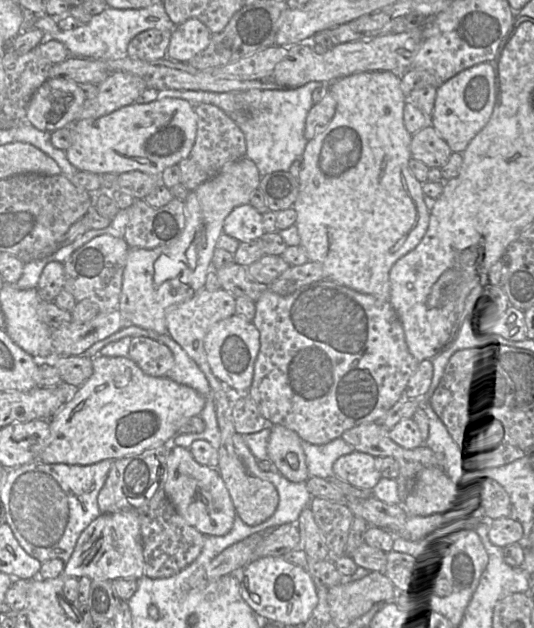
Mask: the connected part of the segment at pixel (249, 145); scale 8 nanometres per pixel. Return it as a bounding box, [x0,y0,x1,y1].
[179,82,322,177]

